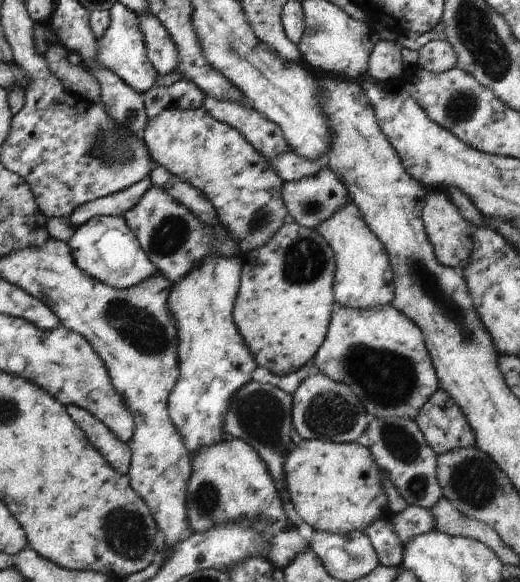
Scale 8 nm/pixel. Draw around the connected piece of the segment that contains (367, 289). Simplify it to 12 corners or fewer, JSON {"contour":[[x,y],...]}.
{"contour":[[349,198],[313,229],[335,262],[334,302],[391,302],[382,243]]}

